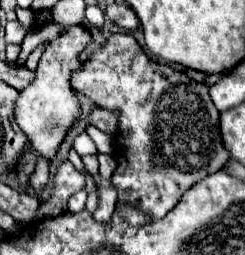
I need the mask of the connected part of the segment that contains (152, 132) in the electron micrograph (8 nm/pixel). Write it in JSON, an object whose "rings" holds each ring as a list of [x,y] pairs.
{"rings":[[[129,32],[111,34],[107,42],[71,74],[71,86],[89,96],[99,108],[117,110],[117,170],[111,176],[111,184],[117,190],[117,202],[129,204],[153,220],[163,218],[171,208],[175,208],[183,192],[187,192],[195,182],[207,178],[211,172],[219,172],[229,160],[219,130],[221,112],[209,96],[209,86],[191,80],[181,70],[149,60]]]}

